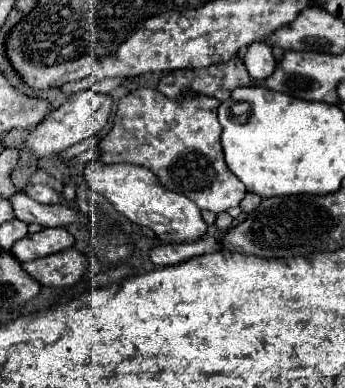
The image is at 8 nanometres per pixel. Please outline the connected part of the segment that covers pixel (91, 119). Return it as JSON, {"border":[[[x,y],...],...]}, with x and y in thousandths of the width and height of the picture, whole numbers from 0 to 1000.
{"border":[[[264,227],[235,232],[223,242],[212,242],[206,253],[194,253],[165,284],[154,284],[84,351],[72,366],[72,381],[90,387],[107,407],[130,407],[130,402],[159,402],[177,387],[264,356],[270,345],[293,340],[322,299],[322,278],[328,278],[328,253],[316,242],[287,242]]]}

